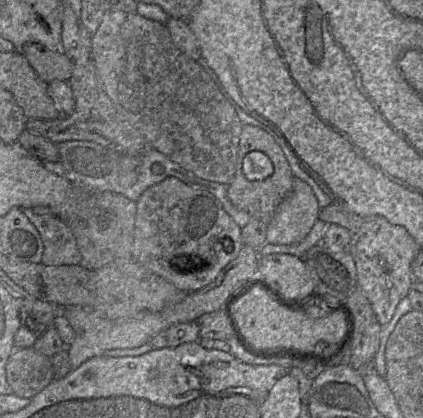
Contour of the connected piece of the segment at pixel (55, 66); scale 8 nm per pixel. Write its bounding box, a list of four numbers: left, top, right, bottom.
[20,42,73,82]

